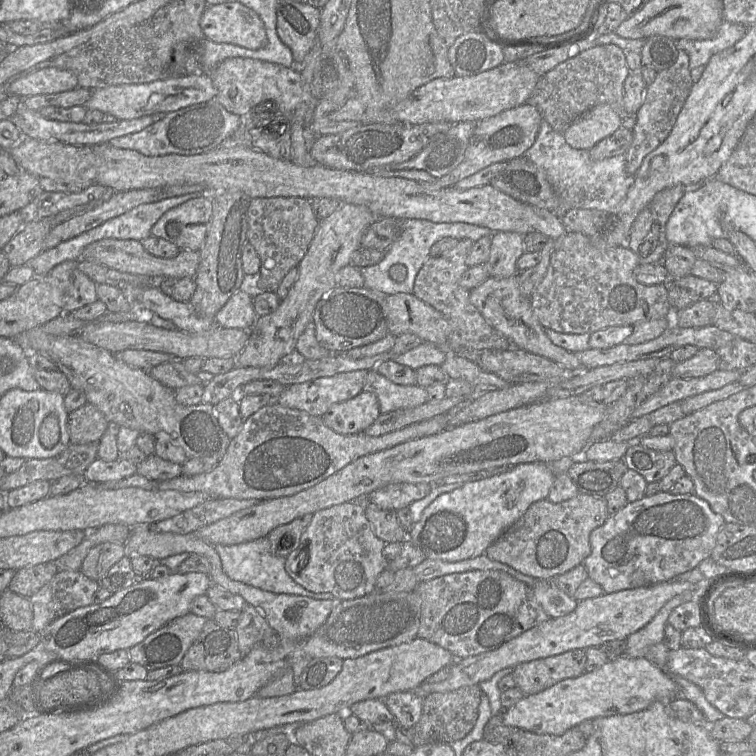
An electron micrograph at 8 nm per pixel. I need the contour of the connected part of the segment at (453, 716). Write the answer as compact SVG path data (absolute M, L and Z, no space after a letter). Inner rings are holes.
M479 685L464 686L450 692L432 693L423 698L423 710L419 722L412 728L415 748L436 742L449 744L466 737L473 729L481 698Z

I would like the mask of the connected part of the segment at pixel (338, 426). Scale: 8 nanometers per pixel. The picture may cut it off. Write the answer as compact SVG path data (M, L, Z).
M363 390L349 400L331 405L321 418L333 431L349 435L363 433L380 414L376 395Z

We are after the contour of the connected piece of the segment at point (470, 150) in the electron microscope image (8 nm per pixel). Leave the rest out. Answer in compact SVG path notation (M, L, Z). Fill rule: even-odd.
M526 102L480 121L470 138L464 158L460 164L451 172L430 184L440 188L451 187L493 163L500 161L510 162L524 156L526 151L535 142L542 120L541 113Z

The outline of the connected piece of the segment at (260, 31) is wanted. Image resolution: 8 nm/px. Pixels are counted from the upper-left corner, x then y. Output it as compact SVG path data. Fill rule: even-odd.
M238 2L207 6L200 19L200 27L203 39L215 43L250 50L263 48L267 44L265 26L257 13Z

